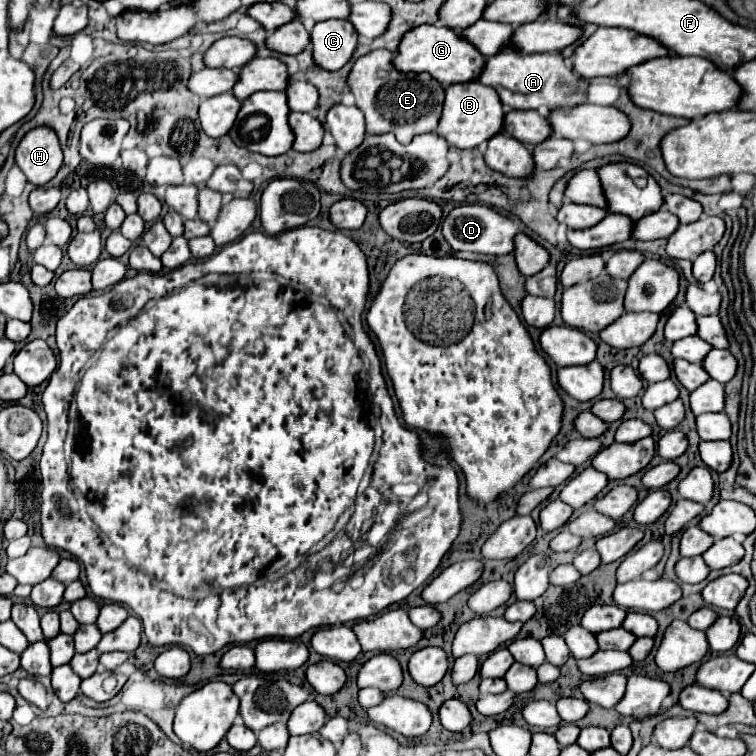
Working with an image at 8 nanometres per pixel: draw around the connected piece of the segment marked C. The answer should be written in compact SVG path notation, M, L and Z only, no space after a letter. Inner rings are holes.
M320 21L310 31L314 63L326 71L336 71L348 63L356 49L356 31L350 21Z

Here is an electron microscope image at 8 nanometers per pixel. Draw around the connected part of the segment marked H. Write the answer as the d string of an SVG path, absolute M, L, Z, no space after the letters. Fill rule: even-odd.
M30 129L16 149L16 163L32 185L46 185L62 165L62 149L54 129Z

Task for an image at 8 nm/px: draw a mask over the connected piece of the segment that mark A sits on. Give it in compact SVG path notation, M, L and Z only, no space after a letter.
M504 49L494 57L486 59L478 81L482 85L494 87L506 109L556 109L584 103L584 79L574 75L558 53L526 55L516 49Z

